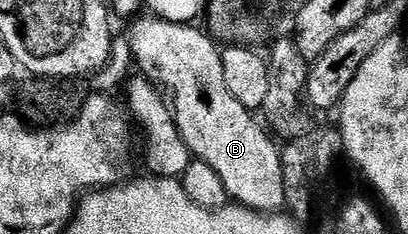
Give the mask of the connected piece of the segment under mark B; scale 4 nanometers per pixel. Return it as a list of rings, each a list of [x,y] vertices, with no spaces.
[[[158,16],[143,17],[136,17],[130,23],[131,34],[126,35],[131,46],[131,57],[138,73],[165,95],[180,140],[184,142],[190,157],[213,168],[213,172],[221,178],[221,184],[224,185],[227,197],[232,203],[260,212],[282,211],[286,198],[285,184],[282,182],[280,147],[261,125],[260,119],[247,110],[245,104],[238,102],[233,97],[233,92],[229,92],[229,87],[225,85],[225,70],[221,68],[223,55],[220,47],[215,47],[216,39],[210,33],[202,34],[195,26],[182,26],[184,23],[179,20]]]

